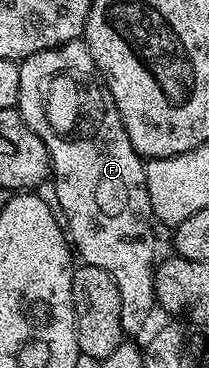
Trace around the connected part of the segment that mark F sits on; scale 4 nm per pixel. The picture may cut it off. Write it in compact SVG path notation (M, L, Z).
M83 39L71 40L69 44L60 44L56 48L47 48L41 52L30 54L25 60L19 61L19 66L22 79L20 89L18 89L18 111L21 118L30 126L30 130L34 130L34 134L38 134L38 138L42 138L42 142L52 159L51 179L58 190L56 208L62 214L66 214L66 218L68 219L66 232L70 237L71 247L75 249L79 259L83 263L90 266L98 266L98 270L106 270L106 274L110 274L110 278L114 278L114 282L118 286L118 298L122 298L122 326L124 327L124 331L128 334L140 332L144 328L144 323L148 320L148 311L151 308L155 309L157 307L156 287L154 286L153 275L158 255L156 256L156 236L152 233L154 217L152 215L152 207L150 206L150 194L146 186L145 161L134 150L134 146L130 146L130 138L126 134L126 126L122 126L122 118L118 114L118 106L110 94L108 83L100 75L94 58L90 58L90 50Z

